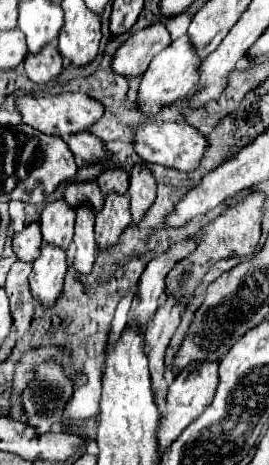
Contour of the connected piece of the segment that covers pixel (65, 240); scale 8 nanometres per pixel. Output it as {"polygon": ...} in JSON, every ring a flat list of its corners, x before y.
{"polygon":[[65,200,45,204,39,222,43,240,47,244,59,244,61,248,67,248,71,244,75,226,75,208,69,206]]}

